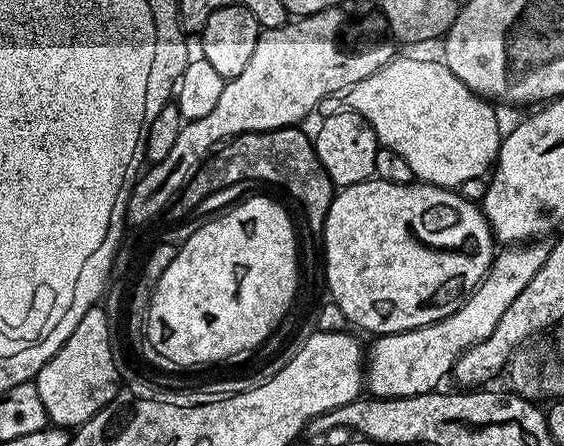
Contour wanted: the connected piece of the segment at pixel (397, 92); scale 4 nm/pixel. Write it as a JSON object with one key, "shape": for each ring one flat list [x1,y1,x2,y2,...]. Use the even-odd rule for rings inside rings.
{"shape":[[396,55,377,74,369,74,369,78,361,78,346,92,338,96,326,96,318,106,320,117,332,116,346,111,361,114,373,126,375,136,380,145,389,150,397,150,405,162,409,162,409,170,413,170,415,180,424,184,436,184,442,188,458,190,461,182,468,178,486,177,492,171,493,165,499,159,501,131,499,120,490,103,483,97,475,95,449,70,442,59,418,60,415,56]]}

